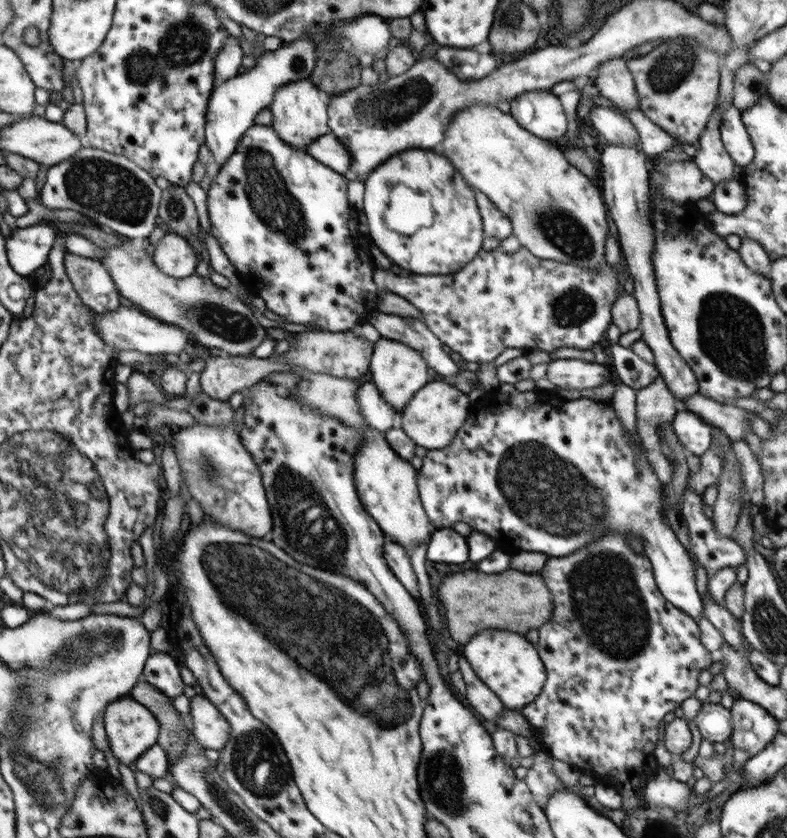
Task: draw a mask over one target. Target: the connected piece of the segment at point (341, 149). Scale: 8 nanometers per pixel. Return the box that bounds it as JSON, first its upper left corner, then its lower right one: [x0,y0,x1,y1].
[306,132,353,175]

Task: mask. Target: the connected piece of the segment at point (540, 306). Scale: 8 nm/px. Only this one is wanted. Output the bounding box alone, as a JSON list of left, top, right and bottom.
[373,247,619,364]

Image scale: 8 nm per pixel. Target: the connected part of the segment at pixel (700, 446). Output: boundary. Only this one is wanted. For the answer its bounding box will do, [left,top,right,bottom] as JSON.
[673,409,713,457]

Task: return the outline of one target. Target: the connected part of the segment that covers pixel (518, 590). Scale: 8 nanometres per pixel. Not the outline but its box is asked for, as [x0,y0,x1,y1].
[438,570,552,644]

